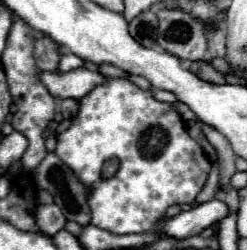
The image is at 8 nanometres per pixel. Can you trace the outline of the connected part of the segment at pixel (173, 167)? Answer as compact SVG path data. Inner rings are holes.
M106 78L102 84L94 86L86 96L78 100L78 114L72 118L72 126L58 136L56 154L76 172L82 184L92 188L90 208L92 208L92 224L104 228L112 234L142 234L150 232L160 216L172 204L192 204L196 194L202 190L210 162L204 158L198 142L186 132L180 114L172 104L158 102L152 96L152 90L140 90L126 78ZM110 158L120 160L118 172L104 180L100 170L102 164Z

